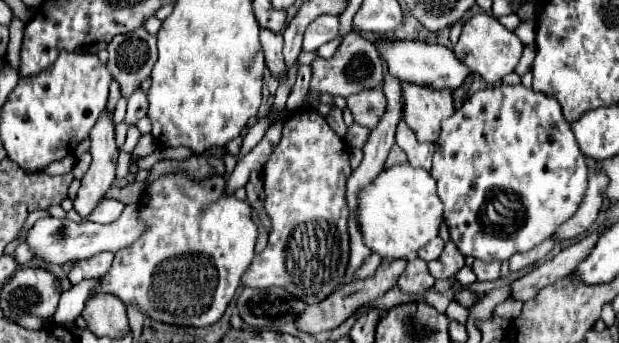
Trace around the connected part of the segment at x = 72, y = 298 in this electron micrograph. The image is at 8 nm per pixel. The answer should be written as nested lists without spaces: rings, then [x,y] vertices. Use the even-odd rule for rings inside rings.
[[[86,279],[80,285],[74,285],[60,297],[60,305],[54,313],[54,321],[62,327],[70,327],[72,321],[82,313],[82,305],[88,299],[90,289],[98,283],[98,279]]]

